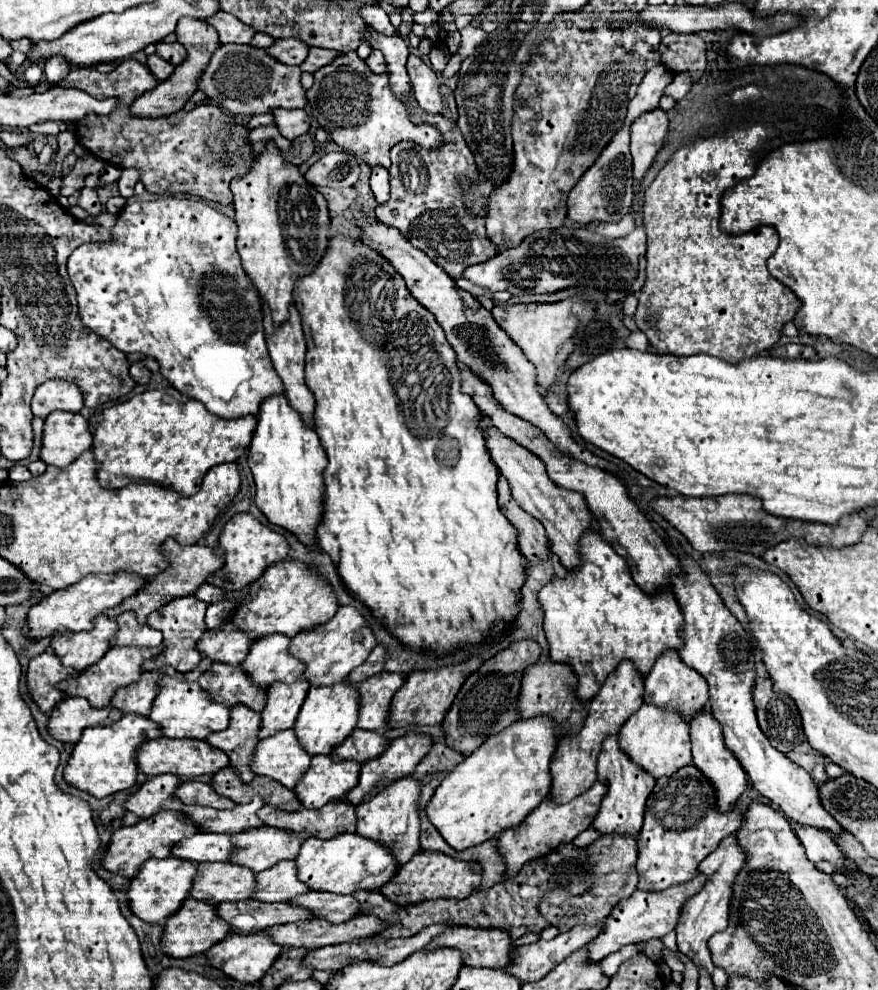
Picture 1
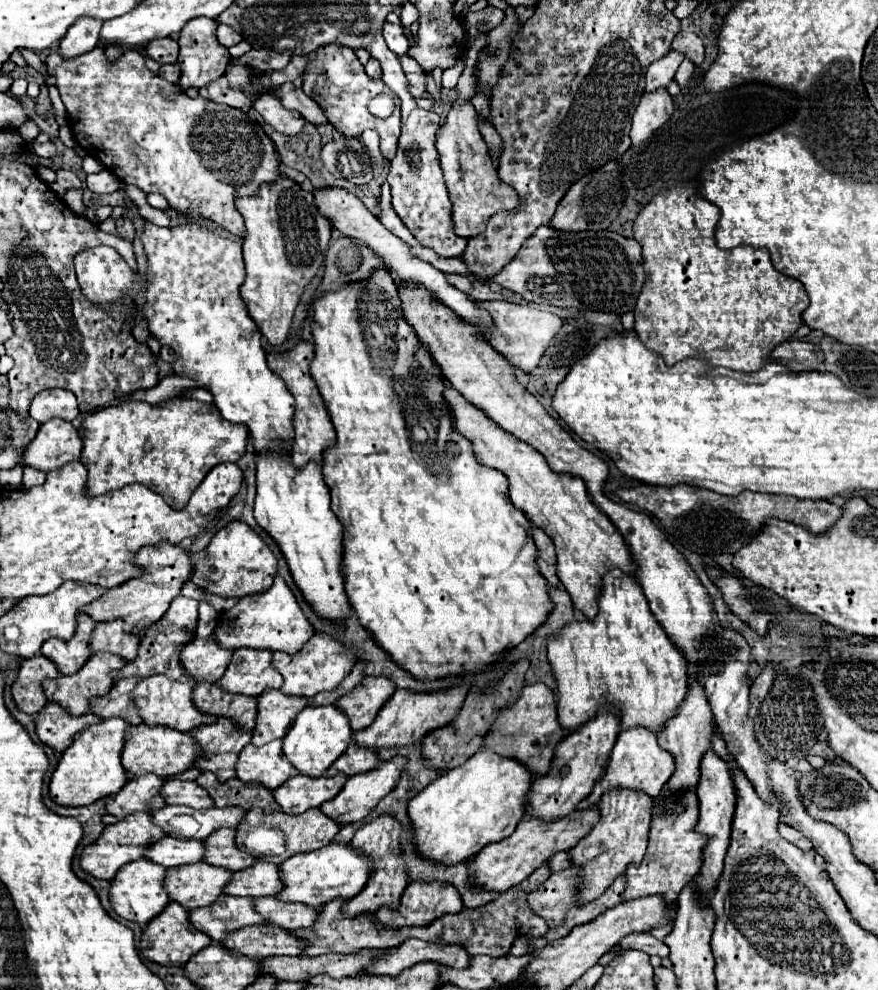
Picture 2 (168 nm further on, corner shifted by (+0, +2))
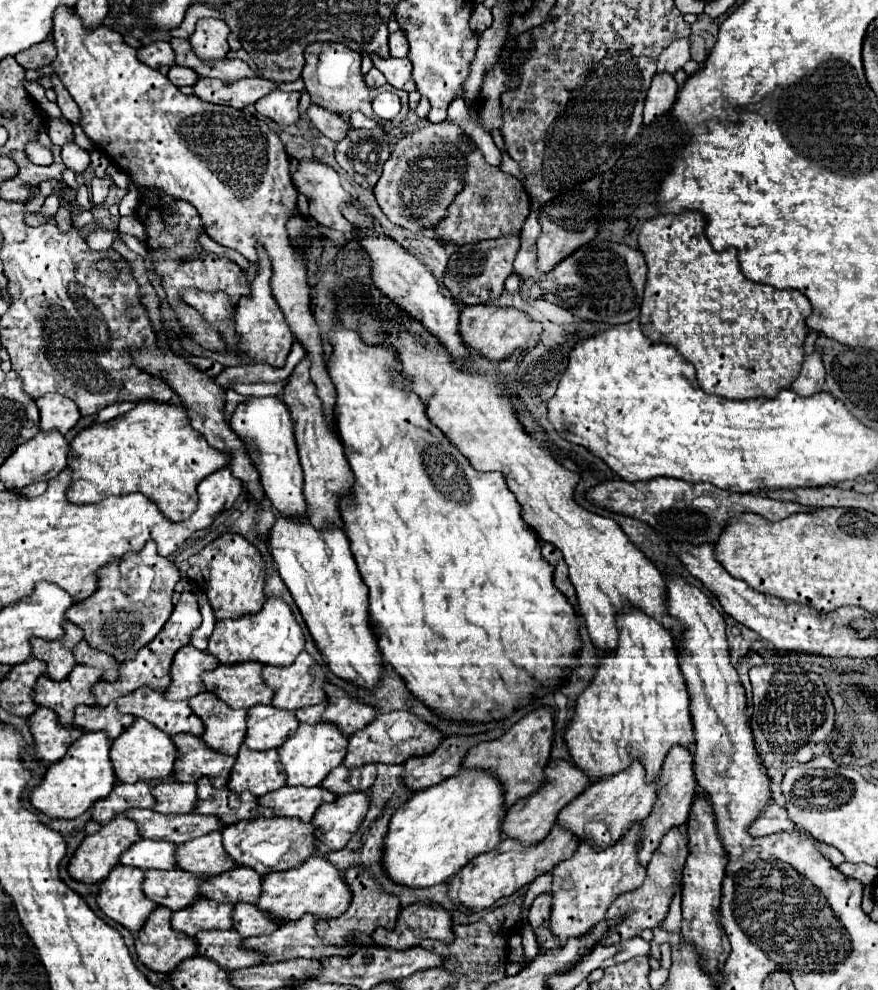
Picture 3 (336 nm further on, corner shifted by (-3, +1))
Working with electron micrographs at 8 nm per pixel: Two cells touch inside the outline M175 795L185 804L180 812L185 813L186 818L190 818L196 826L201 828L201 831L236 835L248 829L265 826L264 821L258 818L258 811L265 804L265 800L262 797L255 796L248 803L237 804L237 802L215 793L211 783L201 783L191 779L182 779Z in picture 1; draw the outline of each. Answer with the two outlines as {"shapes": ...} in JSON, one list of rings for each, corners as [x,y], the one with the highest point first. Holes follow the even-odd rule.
{"shapes":[[[[182,779],[175,795],[188,806],[201,805],[224,810],[237,805],[237,802],[215,793],[211,783],[201,783],[191,779]]],[[[255,796],[250,802],[237,804],[232,809],[185,805],[180,812],[185,813],[186,818],[190,818],[201,831],[236,835],[248,829],[265,826],[264,821],[258,818],[258,811],[264,804],[262,797]]]]}

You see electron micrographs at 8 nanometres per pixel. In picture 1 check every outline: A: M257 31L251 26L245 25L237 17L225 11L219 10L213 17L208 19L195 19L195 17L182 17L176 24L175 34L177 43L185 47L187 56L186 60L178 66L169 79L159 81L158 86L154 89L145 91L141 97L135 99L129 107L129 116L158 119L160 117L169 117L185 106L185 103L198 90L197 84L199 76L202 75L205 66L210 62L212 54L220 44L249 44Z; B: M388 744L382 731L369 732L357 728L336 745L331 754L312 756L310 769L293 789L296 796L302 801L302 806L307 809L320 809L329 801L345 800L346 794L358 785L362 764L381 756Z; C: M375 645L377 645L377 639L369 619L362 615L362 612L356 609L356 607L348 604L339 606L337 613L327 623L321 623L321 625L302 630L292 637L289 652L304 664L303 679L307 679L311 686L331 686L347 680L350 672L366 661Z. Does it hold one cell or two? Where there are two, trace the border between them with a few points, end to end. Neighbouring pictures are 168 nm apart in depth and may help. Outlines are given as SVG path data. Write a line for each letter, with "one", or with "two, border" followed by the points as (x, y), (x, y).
A: two, border (206, 20), (217, 33), (220, 43)
B: two, border (331, 754), (335, 760), (355, 759), (361, 764)
C: one

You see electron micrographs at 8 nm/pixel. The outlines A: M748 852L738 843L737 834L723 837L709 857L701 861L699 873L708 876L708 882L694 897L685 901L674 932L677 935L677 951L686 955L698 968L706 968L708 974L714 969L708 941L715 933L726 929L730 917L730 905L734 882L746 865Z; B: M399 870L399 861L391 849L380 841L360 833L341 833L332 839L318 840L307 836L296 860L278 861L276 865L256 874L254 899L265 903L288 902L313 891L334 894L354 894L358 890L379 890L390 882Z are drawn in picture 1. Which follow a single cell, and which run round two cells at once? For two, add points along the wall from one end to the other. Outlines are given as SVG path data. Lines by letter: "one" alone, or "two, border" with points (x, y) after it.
A: one
B: two, border (295, 860), (297, 876), (311, 889)

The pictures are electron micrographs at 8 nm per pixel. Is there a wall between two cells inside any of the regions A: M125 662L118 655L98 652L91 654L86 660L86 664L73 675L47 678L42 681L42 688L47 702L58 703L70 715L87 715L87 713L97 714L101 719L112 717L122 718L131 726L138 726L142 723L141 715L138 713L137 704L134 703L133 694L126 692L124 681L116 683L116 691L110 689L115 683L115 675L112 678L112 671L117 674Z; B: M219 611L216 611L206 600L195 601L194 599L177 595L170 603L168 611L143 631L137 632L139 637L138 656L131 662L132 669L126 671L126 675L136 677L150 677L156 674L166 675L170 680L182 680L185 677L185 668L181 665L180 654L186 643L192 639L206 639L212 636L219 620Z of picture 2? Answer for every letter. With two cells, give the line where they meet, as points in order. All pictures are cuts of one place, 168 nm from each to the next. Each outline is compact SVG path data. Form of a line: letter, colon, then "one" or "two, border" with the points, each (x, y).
A: two, border (110, 690), (104, 694), (95, 695), (88, 701), (90, 711)
B: two, border (199, 602), (197, 620), (195, 637)

